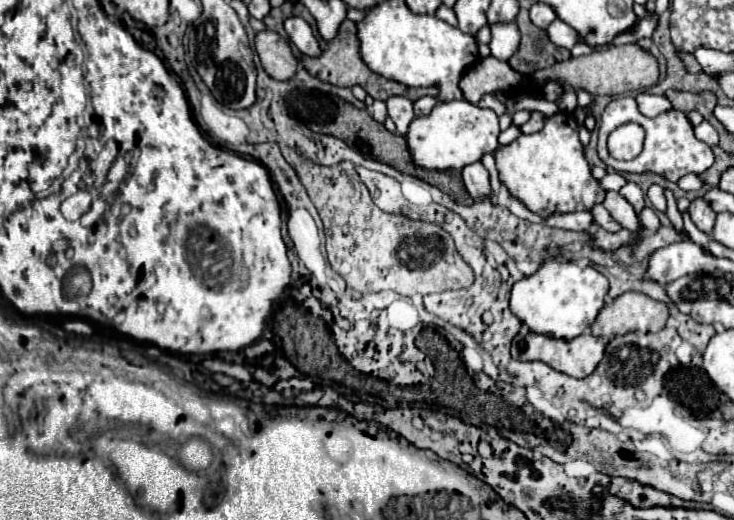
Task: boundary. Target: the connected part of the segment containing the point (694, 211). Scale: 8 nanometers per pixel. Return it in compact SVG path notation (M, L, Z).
M694 198L690 202L690 216L692 216L694 224L702 232L706 232L706 234L712 232L712 226L714 226L714 220L716 220L716 212L710 210L710 202L706 202L704 198Z

